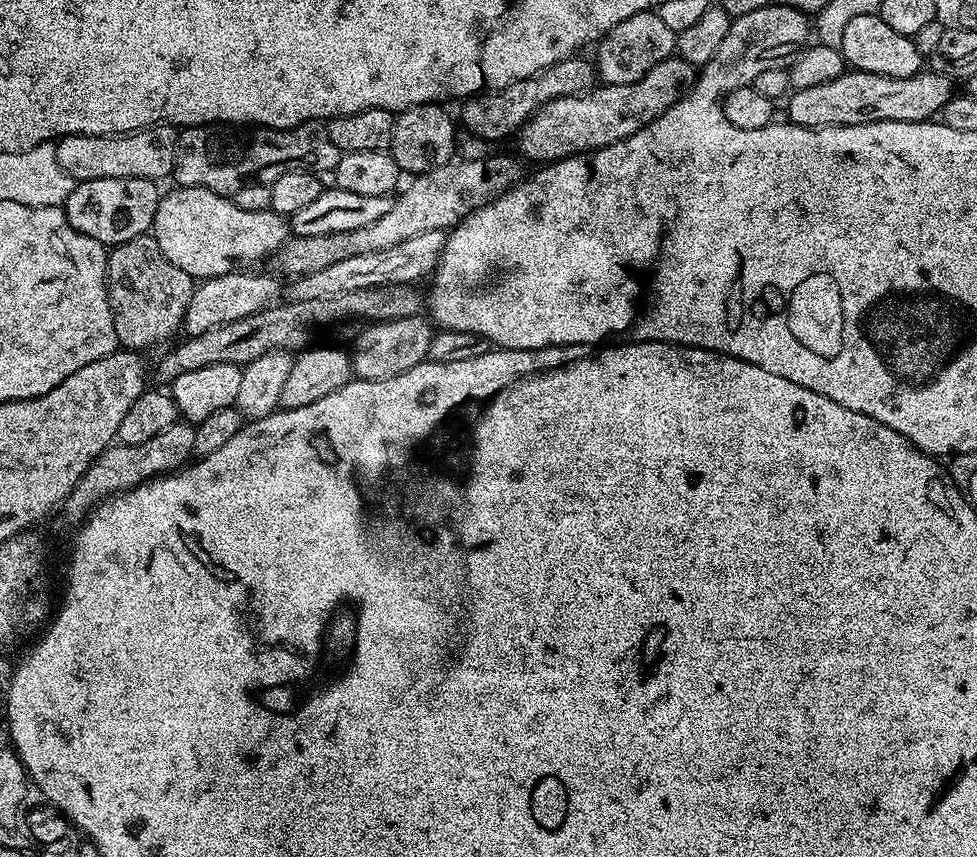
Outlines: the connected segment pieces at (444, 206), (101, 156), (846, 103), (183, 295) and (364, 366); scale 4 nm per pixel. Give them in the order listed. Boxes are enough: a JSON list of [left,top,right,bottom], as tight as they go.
[[274,154,521,278],[55,124,177,182],[787,70,954,128],[106,236,194,353],[350,315,434,380]]

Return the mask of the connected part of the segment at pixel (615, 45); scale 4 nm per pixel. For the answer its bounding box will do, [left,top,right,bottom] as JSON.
[594,11,678,84]

